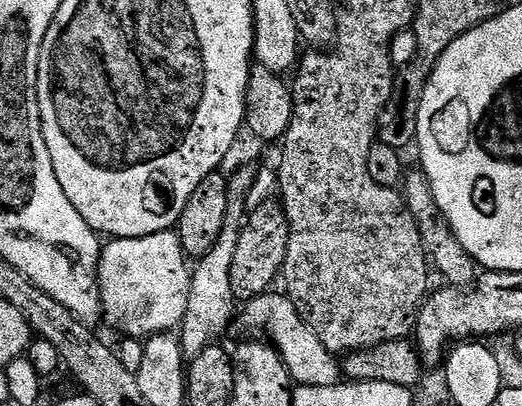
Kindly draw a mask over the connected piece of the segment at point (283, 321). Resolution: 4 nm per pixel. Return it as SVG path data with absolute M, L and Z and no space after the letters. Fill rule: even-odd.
M263 293L255 299L246 301L233 326L247 332L249 330L259 330L265 322L267 332L273 346L278 350L286 368L290 372L291 381L298 387L307 386L329 386L338 383L341 378L341 366L334 353L331 353L324 343L321 342L312 330L307 326L291 299L284 293Z

